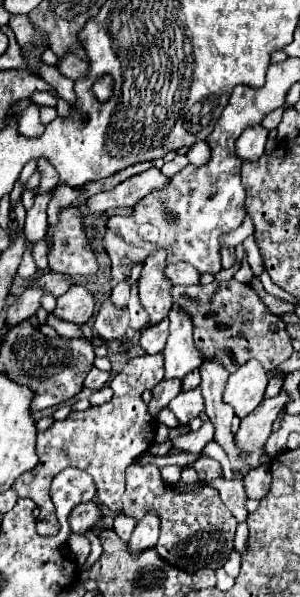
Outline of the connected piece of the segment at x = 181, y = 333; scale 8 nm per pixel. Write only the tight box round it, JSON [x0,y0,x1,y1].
[163,307,201,381]

